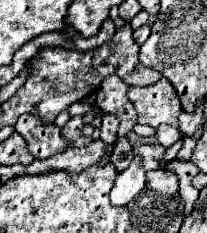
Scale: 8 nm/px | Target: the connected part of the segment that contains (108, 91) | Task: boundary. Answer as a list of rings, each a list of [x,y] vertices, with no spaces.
[[[105,77],[107,81],[99,85],[95,97],[97,107],[105,113],[113,113],[119,119],[119,137],[127,135],[133,125],[137,123],[137,109],[133,109],[133,103],[127,97],[129,85],[125,85],[119,77]]]

